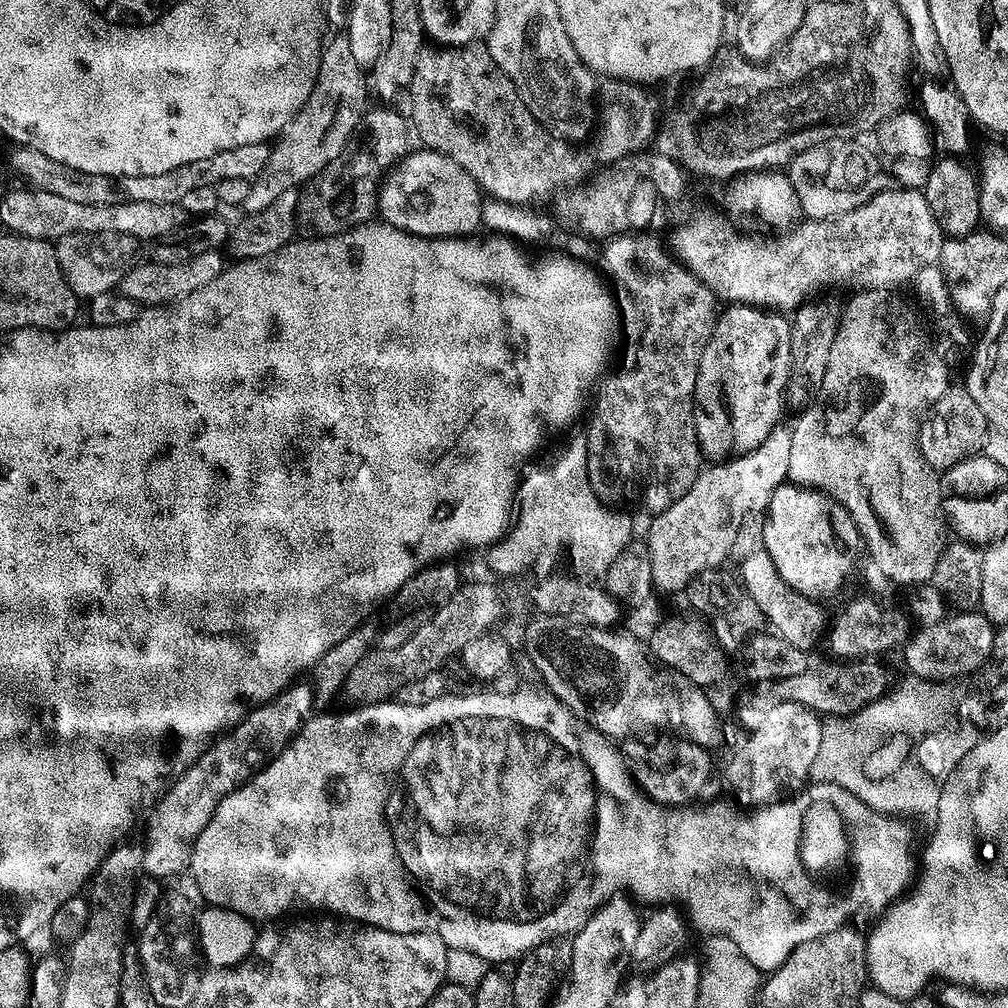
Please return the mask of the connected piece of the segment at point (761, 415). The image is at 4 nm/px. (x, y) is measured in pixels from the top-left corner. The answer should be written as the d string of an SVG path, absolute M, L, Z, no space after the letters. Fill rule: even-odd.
M734 304L724 309L717 315L716 323L712 326L712 337L700 355L692 395L692 421L696 427L696 440L700 443L700 454L712 462L731 460L766 442L772 429L781 421L780 404L782 408L788 369L793 357L790 350L792 326L783 315L743 304Z

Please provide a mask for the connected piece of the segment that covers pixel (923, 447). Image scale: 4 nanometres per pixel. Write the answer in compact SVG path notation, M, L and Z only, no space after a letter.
M950 386L946 394L942 394L942 398L938 398L938 402L934 402L934 406L925 412L920 422L920 453L937 473L942 474L966 458L981 455L989 431L986 414L982 414L978 402L970 398L967 387Z

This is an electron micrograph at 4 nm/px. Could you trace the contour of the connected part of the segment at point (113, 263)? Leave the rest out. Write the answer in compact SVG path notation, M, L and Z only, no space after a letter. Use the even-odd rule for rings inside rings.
M70 234L55 241L54 247L58 266L62 266L62 274L77 298L91 298L113 291L119 285L120 279L133 268L138 260L136 257L138 242L126 234Z

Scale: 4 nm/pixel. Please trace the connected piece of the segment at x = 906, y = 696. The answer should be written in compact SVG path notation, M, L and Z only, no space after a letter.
M907 679L864 708L844 716L829 715L821 726L821 742L810 771L813 781L842 786L842 790L850 790L850 794L870 806L870 810L889 818L904 814L900 812L931 817L945 782L978 739L977 729L961 720L957 697L952 697L947 683Z

